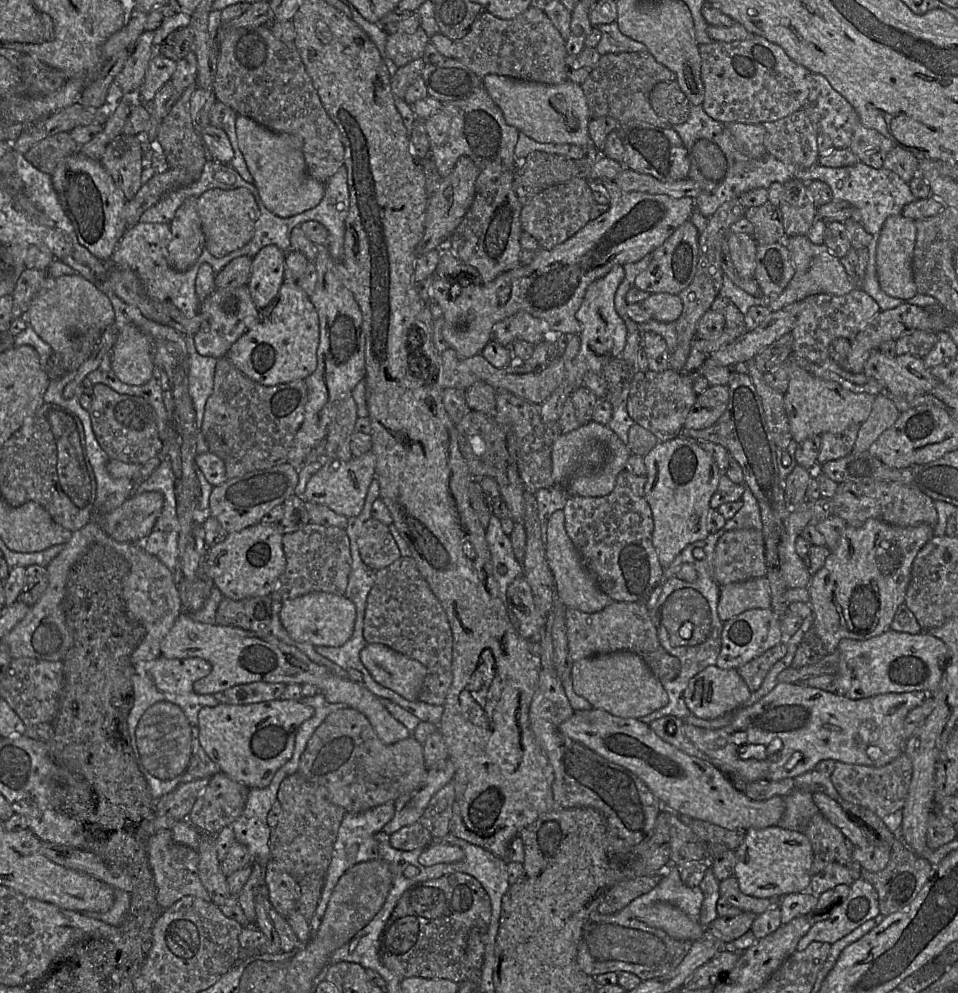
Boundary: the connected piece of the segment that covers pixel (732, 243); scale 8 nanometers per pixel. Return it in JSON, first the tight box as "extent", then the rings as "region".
{"extent":[728,233,758,279],"region":[[[733,233],[728,237],[728,249],[731,260],[740,277],[753,279],[757,266],[758,244],[751,235]]]}

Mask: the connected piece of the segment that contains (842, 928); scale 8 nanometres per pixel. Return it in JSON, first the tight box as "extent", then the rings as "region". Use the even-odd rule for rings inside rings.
{"extent":[796,877,879,951],"region":[[[860,877],[853,881],[847,898],[833,909],[830,917],[811,926],[796,950],[803,951],[813,941],[832,944],[879,914],[877,891]]]}

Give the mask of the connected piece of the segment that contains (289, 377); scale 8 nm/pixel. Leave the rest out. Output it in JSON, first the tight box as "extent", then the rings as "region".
{"extent":[225,279,319,386],"region":[[[284,279],[275,300],[259,311],[258,319],[231,346],[225,357],[253,381],[274,386],[305,380],[311,375],[317,366],[319,341],[319,318],[310,296],[294,280]]]}

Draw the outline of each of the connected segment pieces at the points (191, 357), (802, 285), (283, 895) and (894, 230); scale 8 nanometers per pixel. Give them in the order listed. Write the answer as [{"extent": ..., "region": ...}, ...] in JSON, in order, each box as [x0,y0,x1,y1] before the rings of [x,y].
[{"extent":[185,335,217,430],"region":[[[185,335],[188,352],[188,390],[196,412],[197,430],[202,428],[206,402],[213,392],[217,358],[201,355],[192,335]]]},{"extent":[767,235,857,312],"region":[[[807,235],[785,237],[782,242],[791,253],[796,272],[782,293],[767,299],[767,306],[771,312],[781,310],[809,296],[823,293],[842,296],[857,288],[856,278],[852,279],[848,275],[841,259],[833,255],[825,244],[814,244]]]},{"extent":[265,859,300,918],"region":[[[270,859],[265,869],[265,885],[268,889],[268,898],[272,907],[287,918],[295,908],[300,896],[296,878],[276,861]]]},{"extent":[877,214,917,300],"region":[[[901,214],[885,221],[877,247],[877,275],[882,290],[895,298],[909,300],[917,293],[913,274],[913,257],[916,244],[915,221]]]}]

